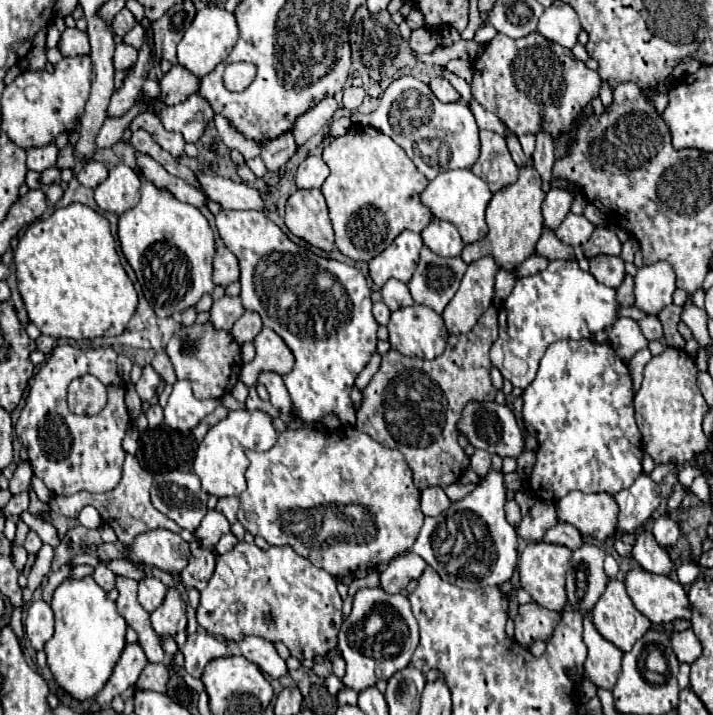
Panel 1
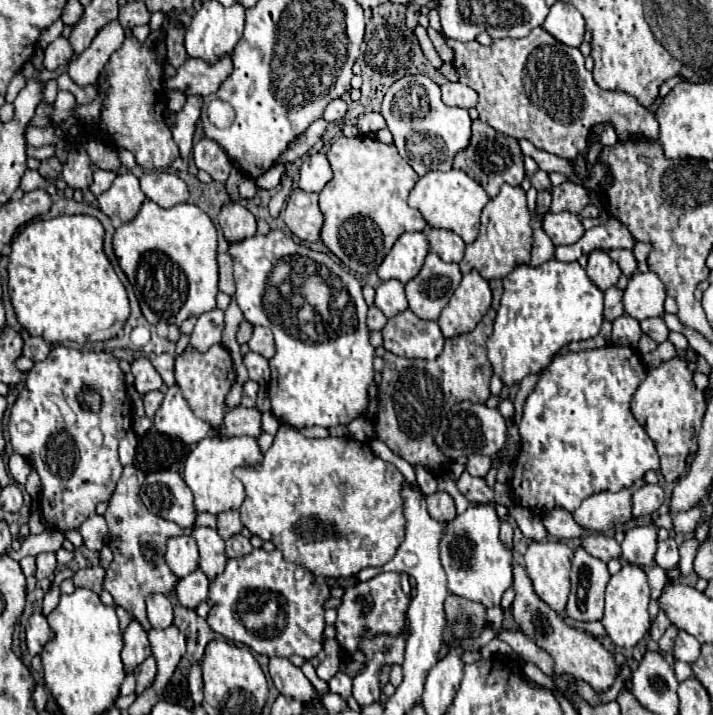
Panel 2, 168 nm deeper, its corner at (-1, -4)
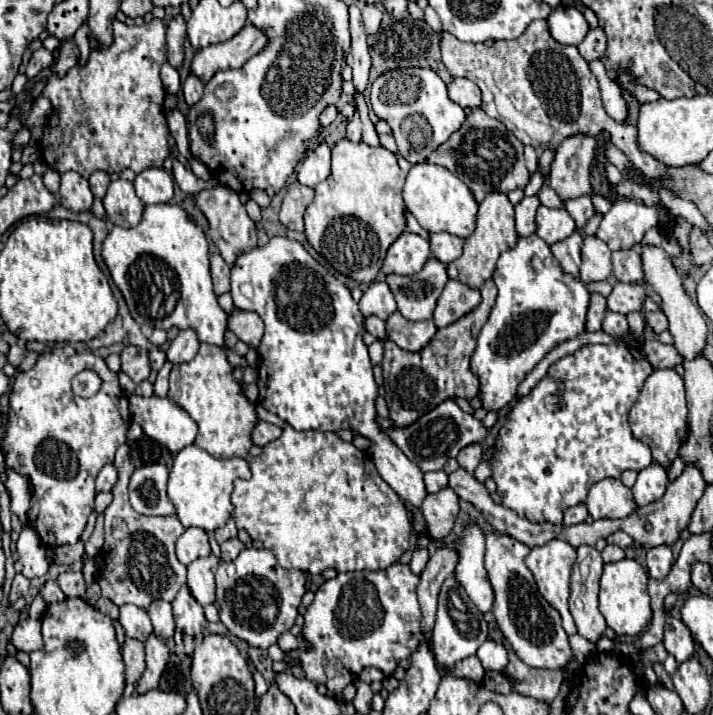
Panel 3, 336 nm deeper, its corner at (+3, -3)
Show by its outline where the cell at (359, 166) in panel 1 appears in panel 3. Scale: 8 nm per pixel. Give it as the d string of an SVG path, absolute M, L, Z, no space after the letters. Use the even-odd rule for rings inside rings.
M348 138L340 140L332 148L332 174L316 186L316 198L306 208L304 214L304 234L308 244L326 258L326 262L340 274L350 276L360 284L370 284L376 280L386 250L404 232L404 200L402 186L406 174L400 170L396 156L386 148L370 148L360 142L354 144Z

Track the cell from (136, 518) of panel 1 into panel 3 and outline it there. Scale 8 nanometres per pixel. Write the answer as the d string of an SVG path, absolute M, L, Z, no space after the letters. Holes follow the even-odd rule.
M122 444L116 450L118 482L112 488L114 500L104 510L104 546L102 546L102 568L98 572L98 584L102 588L102 596L112 600L116 606L124 606L128 602L146 610L152 600L172 602L178 590L186 584L186 566L178 562L174 546L178 536L184 534L184 526L176 516L142 516L134 512L128 502L128 480L134 472L134 466L128 458L128 446Z

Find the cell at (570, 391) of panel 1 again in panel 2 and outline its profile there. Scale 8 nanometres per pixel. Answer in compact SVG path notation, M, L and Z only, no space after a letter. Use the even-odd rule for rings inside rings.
M608 345L602 349L556 353L554 359L542 369L540 381L528 395L524 405L524 417L520 423L522 453L514 467L514 479L510 481L516 503L530 511L542 511L562 507L574 511L586 497L602 491L620 491L632 487L646 471L658 471L658 453L644 427L630 413L630 399L638 385L646 377L646 367L640 361L638 351L630 347Z

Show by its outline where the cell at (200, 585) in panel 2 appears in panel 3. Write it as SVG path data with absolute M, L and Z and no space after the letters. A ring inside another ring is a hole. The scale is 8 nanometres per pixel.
M186 586L180 588L176 600L172 602L174 606L174 620L176 620L176 628L184 634L184 636L200 636L206 630L206 616L204 616L204 608L194 600L194 596L188 592Z

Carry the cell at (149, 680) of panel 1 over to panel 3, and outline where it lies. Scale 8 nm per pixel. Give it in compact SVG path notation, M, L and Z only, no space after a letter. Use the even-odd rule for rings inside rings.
M124 638L122 656L124 656L124 664L126 664L126 682L136 684L146 668L144 644L134 640L134 638Z

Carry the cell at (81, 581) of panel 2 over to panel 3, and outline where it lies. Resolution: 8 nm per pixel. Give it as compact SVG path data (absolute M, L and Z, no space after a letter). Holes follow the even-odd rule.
M62 572L58 578L56 578L60 590L66 594L66 596L82 596L86 592L86 584L84 584L84 576L82 572Z

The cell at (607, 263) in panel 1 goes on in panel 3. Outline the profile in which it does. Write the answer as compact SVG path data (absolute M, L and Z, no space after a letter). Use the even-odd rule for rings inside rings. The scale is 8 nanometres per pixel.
M584 236L582 266L580 268L582 268L582 280L584 282L606 280L612 272L610 248L596 236Z

